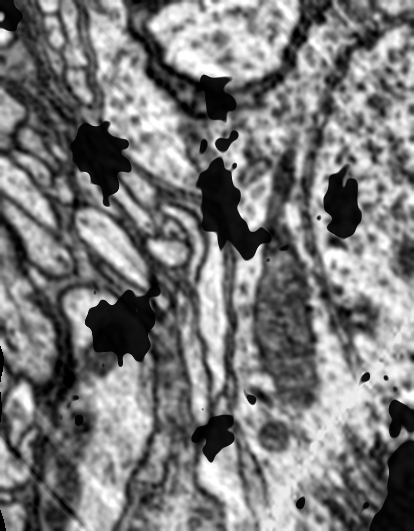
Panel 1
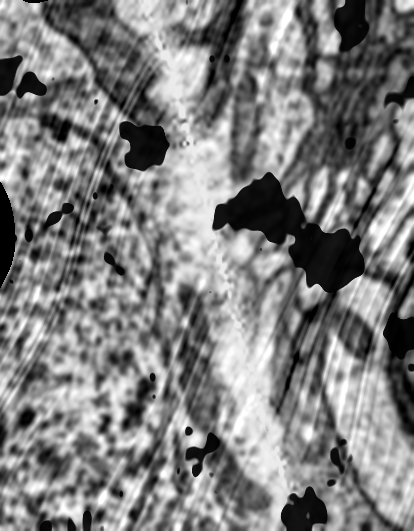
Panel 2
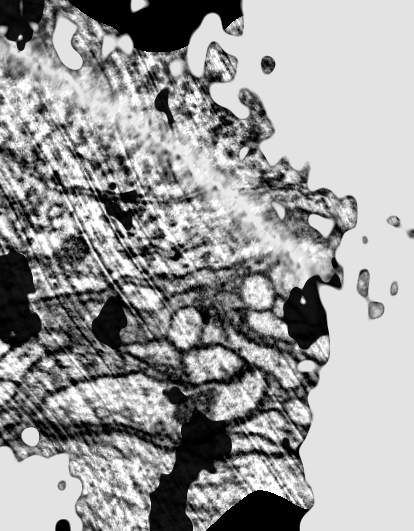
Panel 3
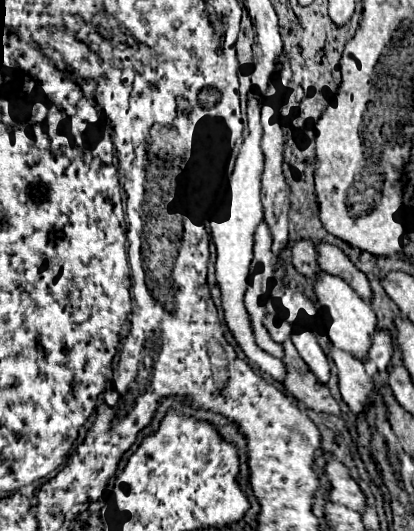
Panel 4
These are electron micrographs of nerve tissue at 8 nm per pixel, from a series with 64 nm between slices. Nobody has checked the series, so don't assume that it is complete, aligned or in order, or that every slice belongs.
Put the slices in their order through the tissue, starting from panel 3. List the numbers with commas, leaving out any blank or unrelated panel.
3, 2, 1, 4

